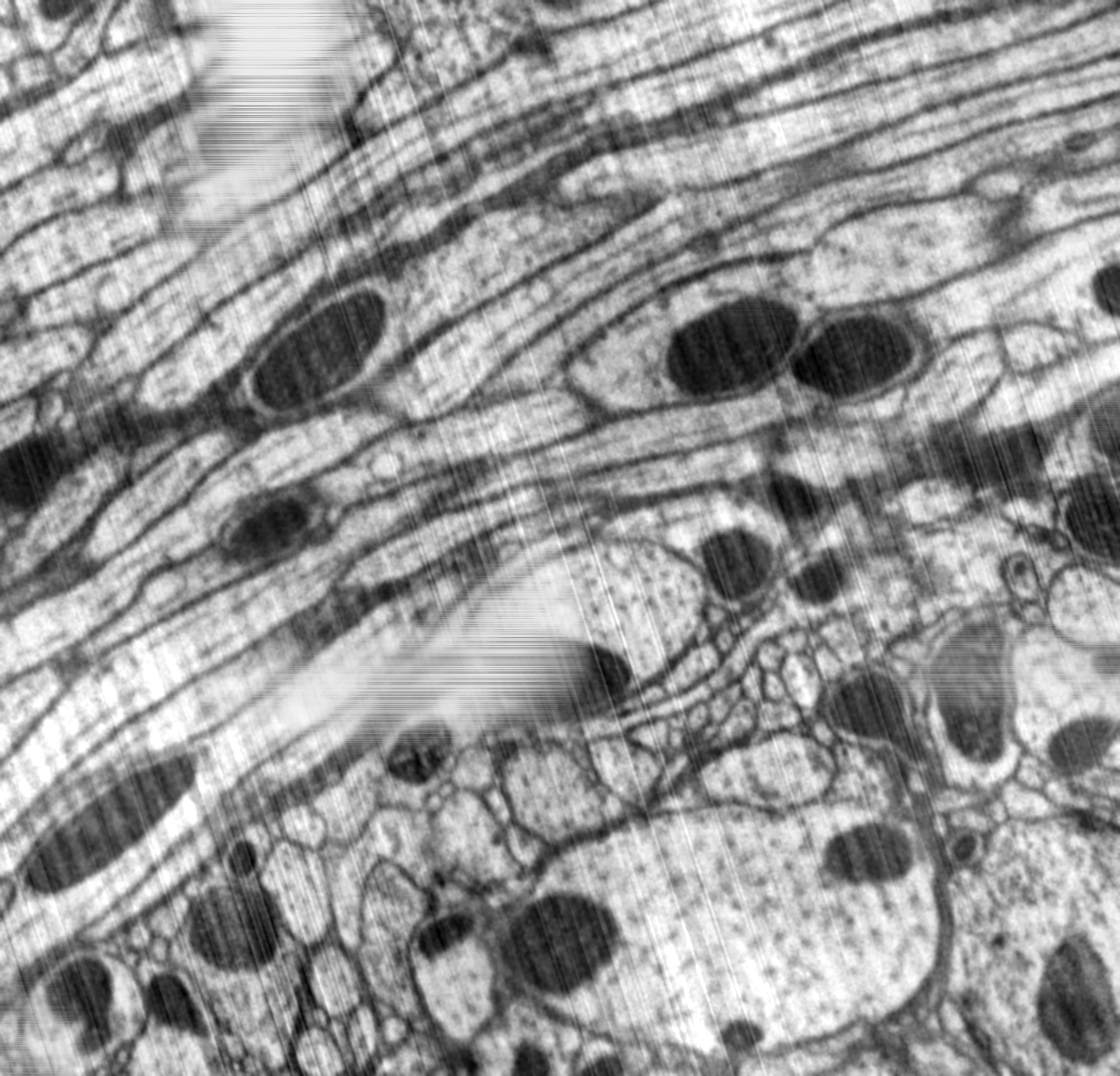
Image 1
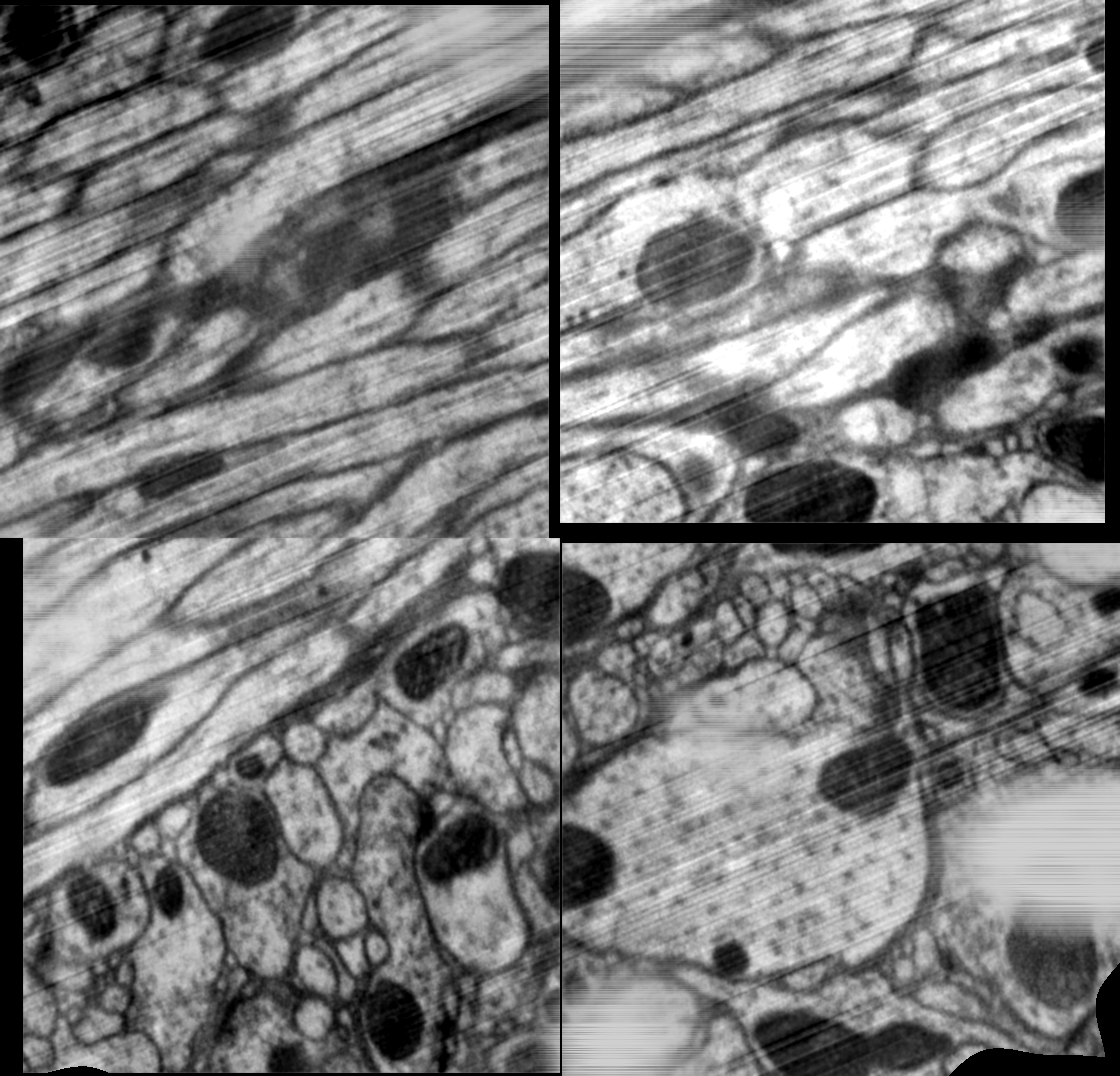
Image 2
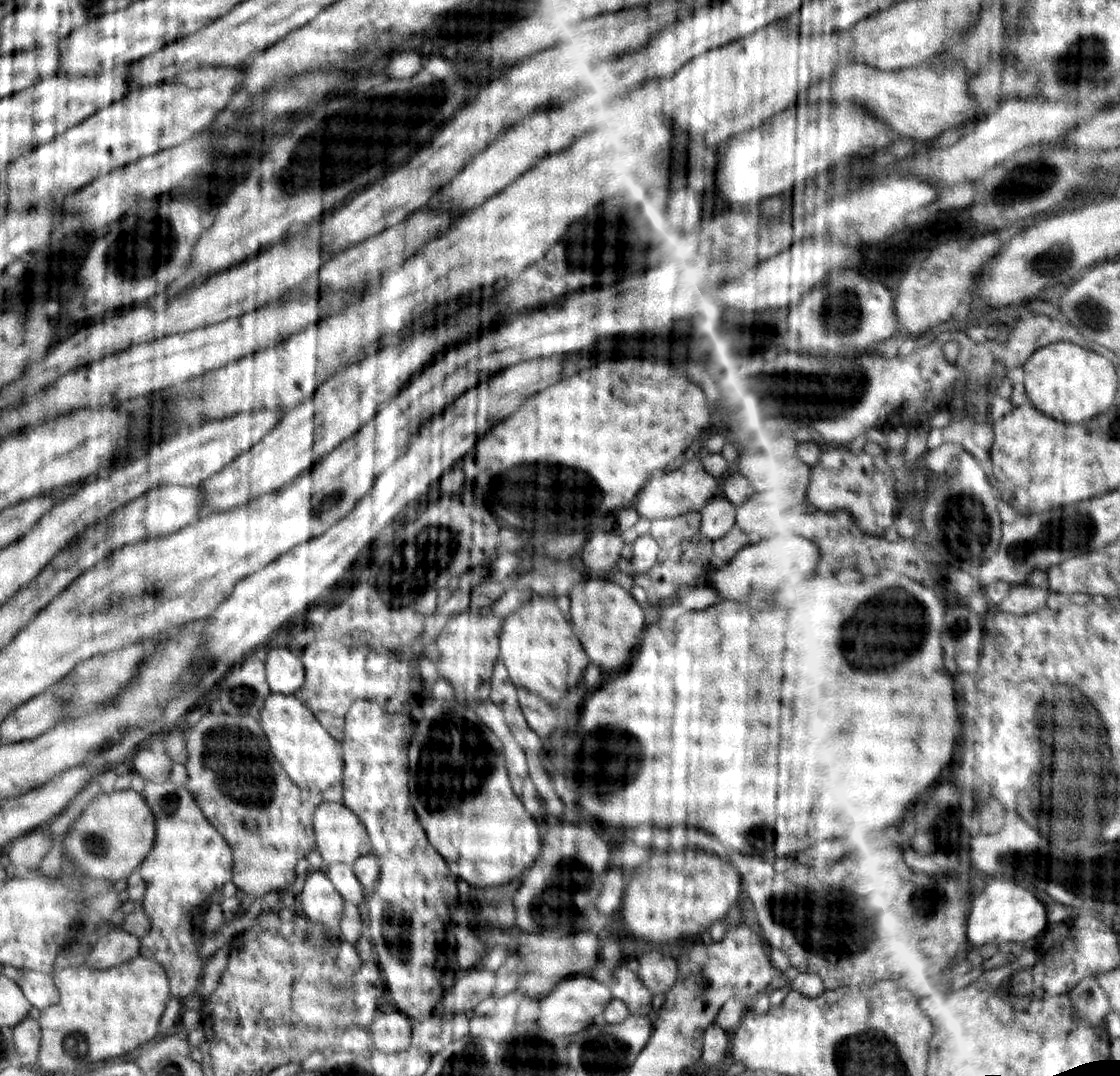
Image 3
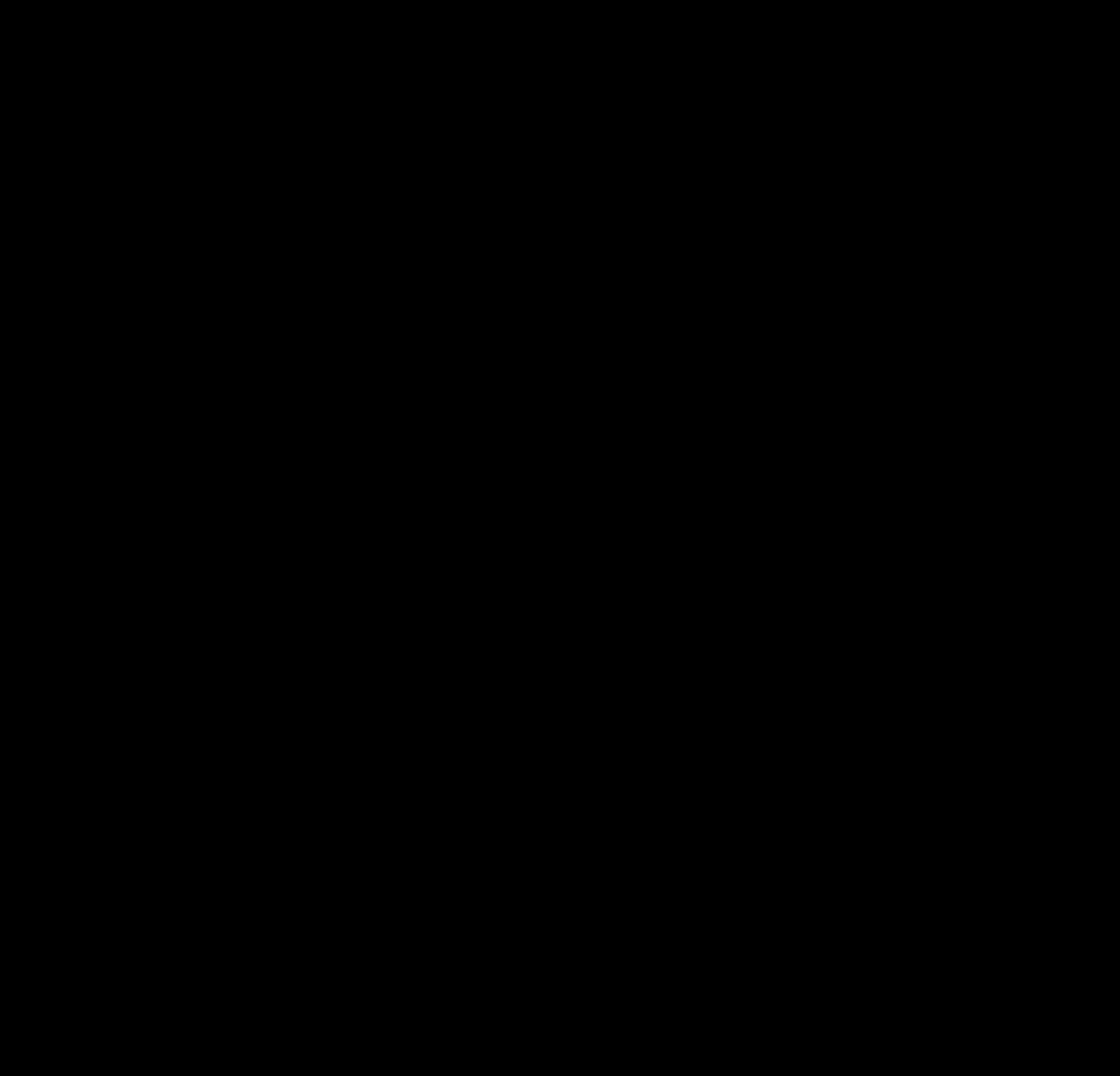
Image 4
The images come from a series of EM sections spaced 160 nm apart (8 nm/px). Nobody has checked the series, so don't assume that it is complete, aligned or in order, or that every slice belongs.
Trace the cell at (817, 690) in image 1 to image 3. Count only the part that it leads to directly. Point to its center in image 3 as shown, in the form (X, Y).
(762, 516)

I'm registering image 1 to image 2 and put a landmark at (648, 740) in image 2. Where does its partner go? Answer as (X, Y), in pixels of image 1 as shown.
(666, 809)

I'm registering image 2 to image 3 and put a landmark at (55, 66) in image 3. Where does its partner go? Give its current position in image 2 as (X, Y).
(76, 134)

